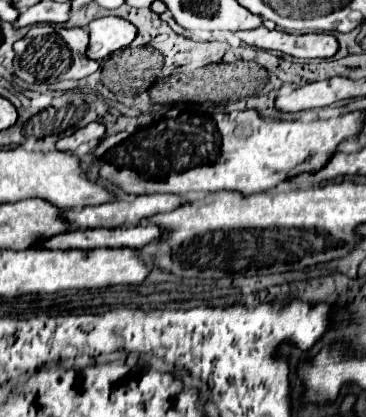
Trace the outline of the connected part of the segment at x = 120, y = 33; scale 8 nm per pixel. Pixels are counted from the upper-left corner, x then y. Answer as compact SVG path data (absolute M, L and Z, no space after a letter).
M102 17L90 23L90 47L86 55L102 61L110 53L128 47L136 37L136 27L120 17Z

